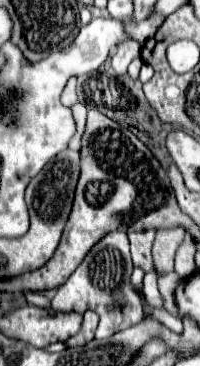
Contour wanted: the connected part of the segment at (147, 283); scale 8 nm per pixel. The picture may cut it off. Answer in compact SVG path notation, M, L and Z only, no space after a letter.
M149 271L145 273L145 279L143 279L143 293L147 297L147 303L151 307L163 307L163 299L161 299L161 293L157 289L157 273L155 271Z

